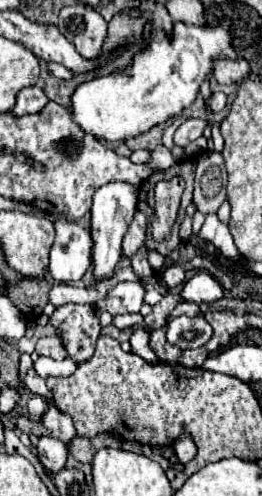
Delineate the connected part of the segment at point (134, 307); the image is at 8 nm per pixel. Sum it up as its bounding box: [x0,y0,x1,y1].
[105,283,145,315]

